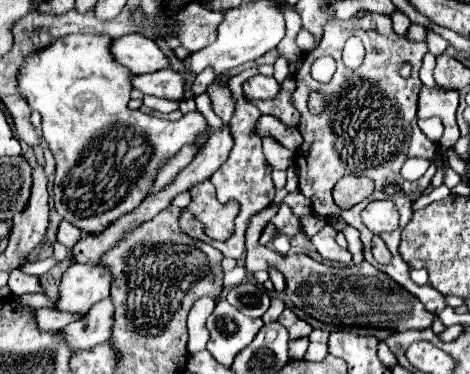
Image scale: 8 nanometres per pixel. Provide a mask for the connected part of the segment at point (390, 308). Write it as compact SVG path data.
M277 206L265 208L251 220L245 233L246 260L248 275L257 270L279 270L285 276L285 292L295 308L307 312L315 320L333 326L357 326L357 328L381 328L381 330L425 330L431 328L435 314L427 312L425 306L407 292L401 284L391 280L385 272L369 262L357 266L325 266L305 254L293 254L291 262L283 262L283 256L275 254L271 248L259 244L261 230L275 216Z

